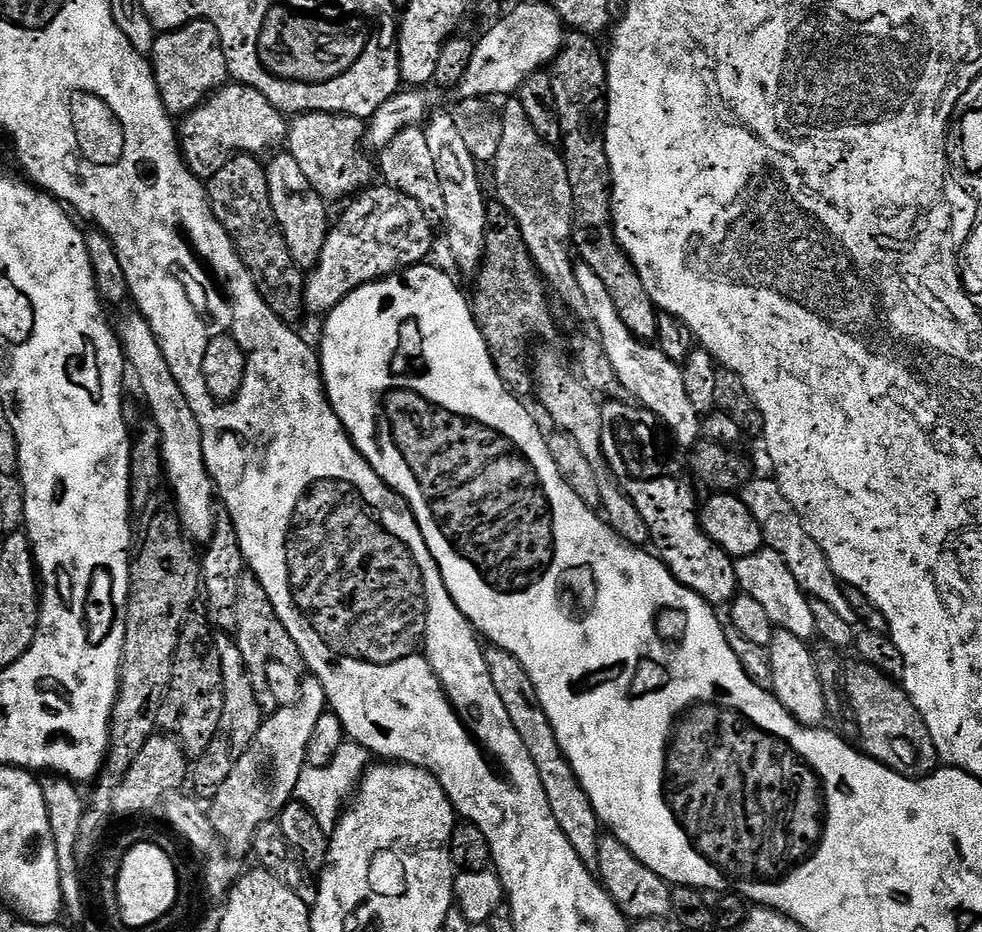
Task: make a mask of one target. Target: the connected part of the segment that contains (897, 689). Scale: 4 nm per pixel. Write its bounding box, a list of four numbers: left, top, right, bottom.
[847,662,938,778]

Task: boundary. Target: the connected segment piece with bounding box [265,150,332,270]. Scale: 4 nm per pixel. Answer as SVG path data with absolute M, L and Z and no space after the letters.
M286 150L277 151L270 159L265 165L270 204L274 206L274 214L286 238L291 258L302 270L311 270L319 263L322 246L332 224L331 219L328 220L327 203L317 194L307 181L306 174L299 169L298 162Z

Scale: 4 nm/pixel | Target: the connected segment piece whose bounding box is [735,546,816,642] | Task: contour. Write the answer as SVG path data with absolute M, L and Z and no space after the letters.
M765 546L754 554L739 557L735 561L735 566L739 591L745 596L754 598L766 610L770 622L777 629L789 631L790 634L805 642L811 641L816 636L812 600L805 596L798 582L794 582L794 574L790 574L780 554L773 548Z

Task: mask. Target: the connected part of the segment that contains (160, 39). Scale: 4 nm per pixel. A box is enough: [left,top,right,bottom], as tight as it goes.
[150,20,230,118]

